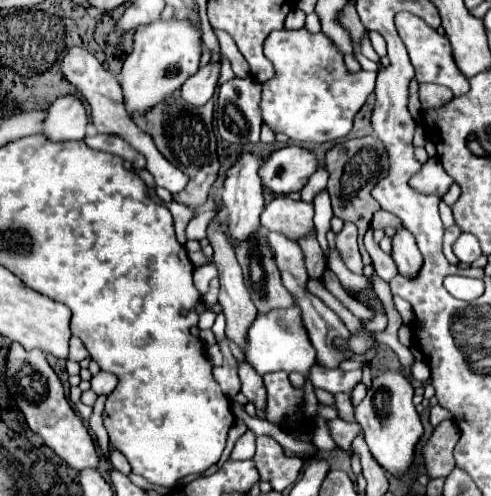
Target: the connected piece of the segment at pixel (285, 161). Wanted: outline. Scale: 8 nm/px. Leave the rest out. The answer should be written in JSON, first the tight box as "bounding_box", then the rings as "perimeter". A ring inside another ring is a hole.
{"bounding_box":[258,145,318,195],"perimeter":[[[288,145],[272,151],[264,159],[258,175],[262,179],[264,189],[282,195],[300,191],[304,187],[304,181],[308,181],[308,177],[316,171],[316,165],[318,163],[308,149]]]}

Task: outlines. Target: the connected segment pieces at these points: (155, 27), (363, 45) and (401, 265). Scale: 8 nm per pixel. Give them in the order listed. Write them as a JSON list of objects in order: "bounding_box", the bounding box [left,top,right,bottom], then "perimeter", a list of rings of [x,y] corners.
[{"bounding_box":[120,21,200,115],"perimeter":[[[154,21],[134,35],[134,51],[126,57],[120,73],[120,87],[124,91],[124,105],[128,115],[148,113],[160,105],[168,95],[180,89],[180,85],[198,71],[200,61],[200,33],[186,21]]]},{"bounding_box":[360,31,384,71],"perimeter":[[[366,31],[366,35],[364,35],[364,39],[360,41],[360,53],[362,53],[362,55],[366,55],[368,59],[372,59],[372,61],[378,65],[378,69],[380,69],[380,71],[384,69],[384,67],[380,65],[380,57],[378,57],[378,55],[374,53],[374,49],[372,49],[372,43],[370,43],[370,37],[368,37],[368,31]]]},{"bounding_box":[392,227,422,277],"perimeter":[[[406,227],[396,229],[392,237],[392,259],[396,261],[398,271],[406,277],[416,275],[422,265],[422,255],[418,251],[416,239],[412,237],[412,233],[408,233]]]}]

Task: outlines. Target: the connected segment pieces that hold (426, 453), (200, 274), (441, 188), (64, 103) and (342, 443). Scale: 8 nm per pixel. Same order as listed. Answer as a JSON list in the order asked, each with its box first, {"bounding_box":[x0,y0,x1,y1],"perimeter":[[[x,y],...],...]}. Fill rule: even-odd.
[{"bounding_box":[422,421,460,479],"perimeter":[[[442,421],[434,429],[434,433],[430,435],[430,439],[426,441],[426,445],[422,449],[426,473],[430,479],[446,477],[452,471],[452,467],[454,467],[452,449],[458,439],[460,439],[460,431],[454,421]],[[450,423],[452,423],[452,429],[450,429]]]},{"bounding_box":[194,263,216,295],"perimeter":[[[214,263],[194,269],[194,285],[196,285],[196,289],[198,289],[200,295],[206,295],[208,283],[210,283],[212,277],[216,277],[216,267],[214,267]]]},{"bounding_box":[410,159,452,197],"perimeter":[[[432,159],[422,163],[420,171],[410,177],[410,187],[418,193],[424,193],[424,195],[436,195],[436,197],[444,197],[452,185],[452,177],[444,171],[444,167],[440,165],[438,159]]]},{"bounding_box":[42,95,88,141],"perimeter":[[[72,95],[60,97],[44,111],[42,135],[50,141],[84,139],[86,123],[88,119],[84,105]]]},{"bounding_box":[328,419,360,449],"perimeter":[[[332,419],[332,421],[328,421],[328,429],[330,429],[330,435],[332,435],[334,443],[340,449],[350,449],[350,443],[352,443],[354,435],[360,431],[360,425],[346,423],[346,421],[340,421],[340,419]]]}]

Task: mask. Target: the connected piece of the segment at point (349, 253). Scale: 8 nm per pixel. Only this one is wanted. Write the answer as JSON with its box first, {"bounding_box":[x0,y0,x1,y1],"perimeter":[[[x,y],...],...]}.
{"bounding_box":[336,223,362,271],"perimeter":[[[344,223],[342,231],[336,233],[336,249],[348,269],[360,269],[362,271],[362,259],[356,245],[356,225]]]}

